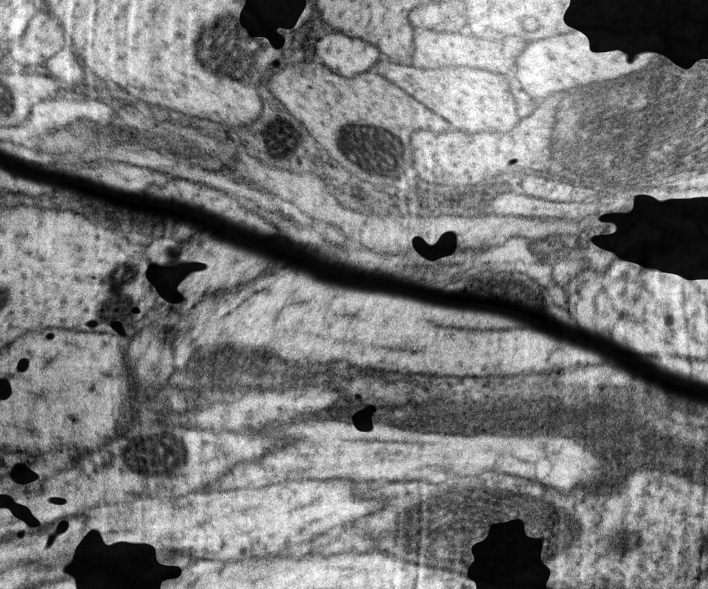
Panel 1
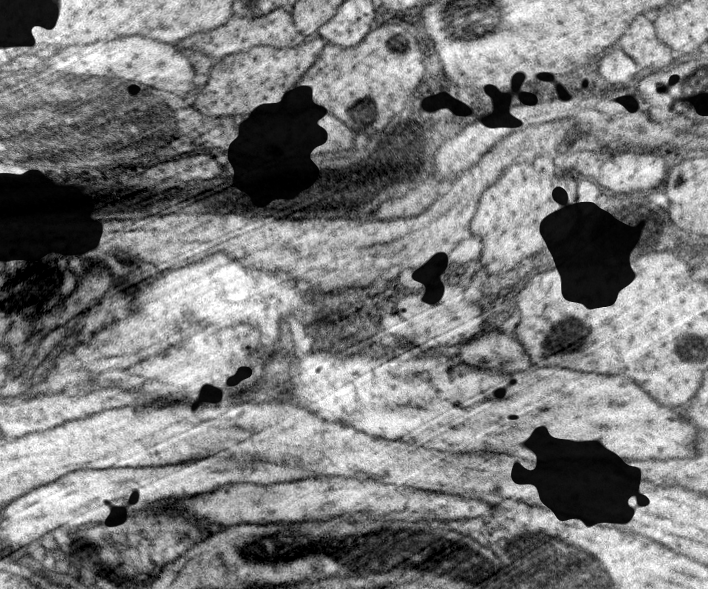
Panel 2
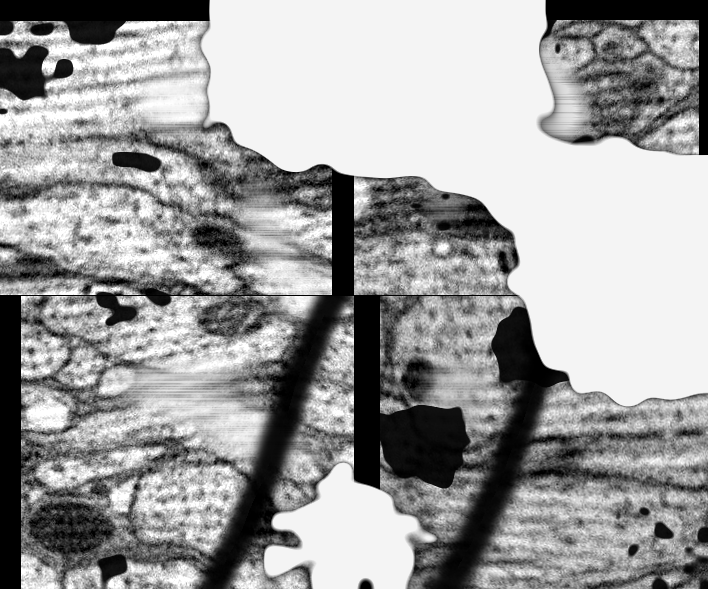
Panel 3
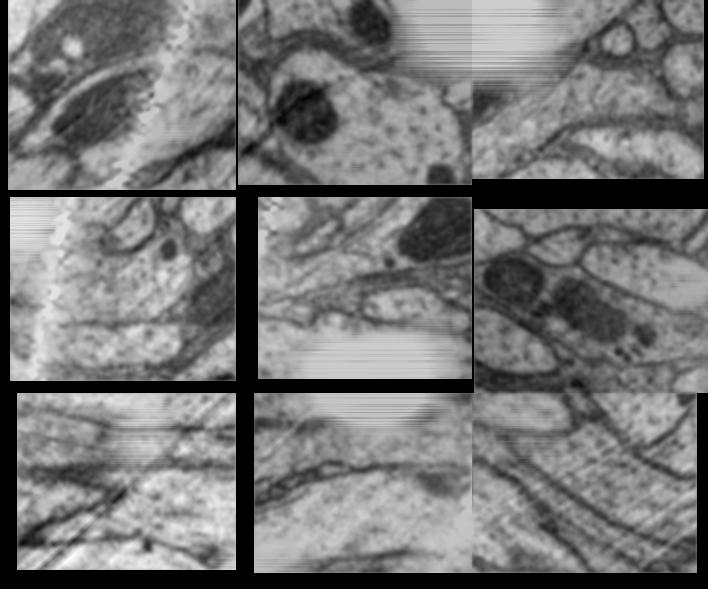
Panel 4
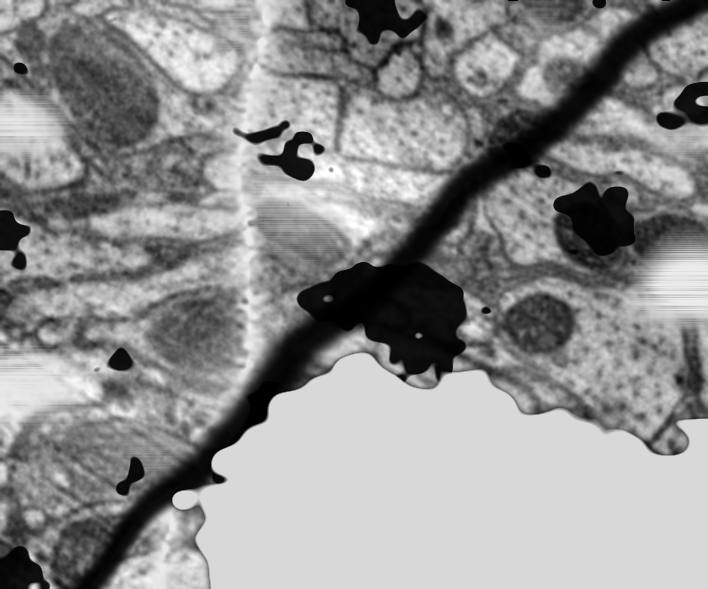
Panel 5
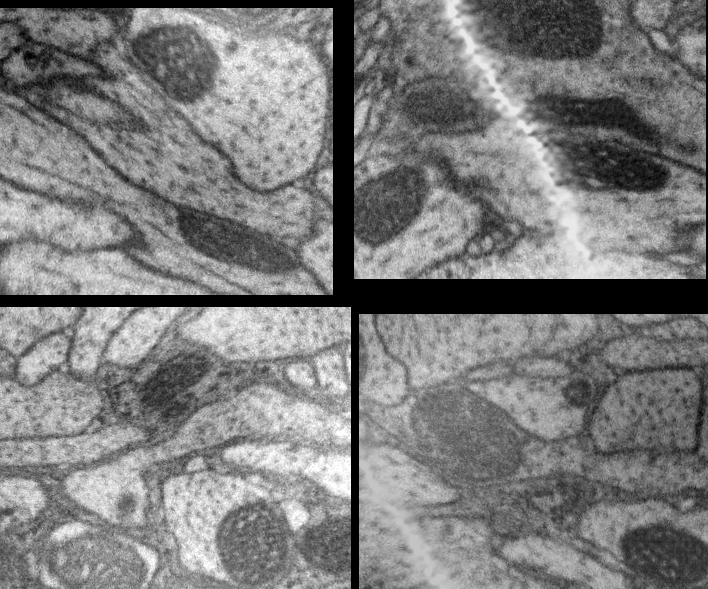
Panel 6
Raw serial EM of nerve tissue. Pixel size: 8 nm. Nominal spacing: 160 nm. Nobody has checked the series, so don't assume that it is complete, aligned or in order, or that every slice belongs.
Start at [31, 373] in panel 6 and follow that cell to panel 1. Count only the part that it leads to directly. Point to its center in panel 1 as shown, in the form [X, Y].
[347, 55]

